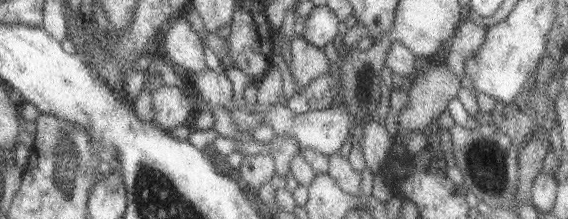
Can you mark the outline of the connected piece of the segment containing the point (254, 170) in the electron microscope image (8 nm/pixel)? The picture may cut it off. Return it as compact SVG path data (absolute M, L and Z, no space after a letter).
M265 153L242 156L238 172L238 182L243 190L247 192L247 186L256 190L260 184L267 183L274 175L274 162L271 155Z

